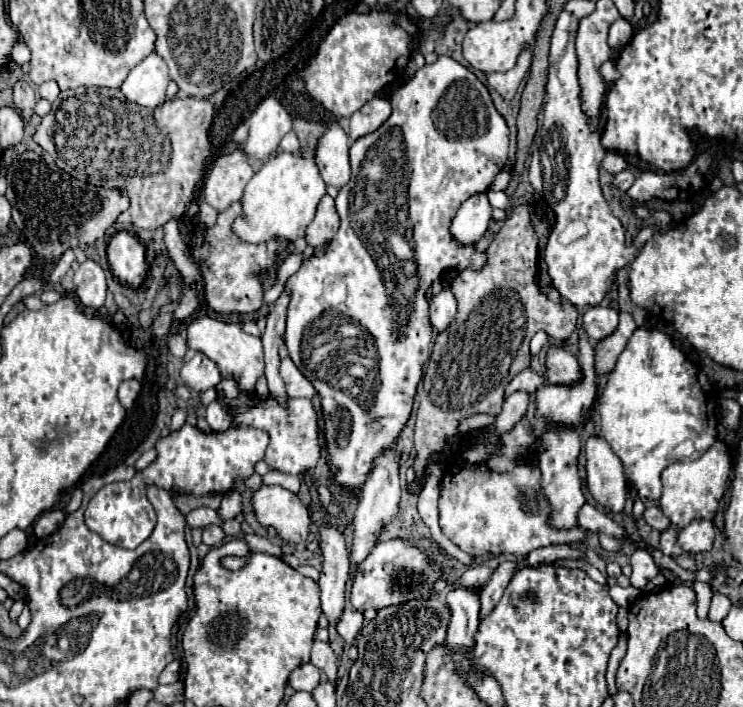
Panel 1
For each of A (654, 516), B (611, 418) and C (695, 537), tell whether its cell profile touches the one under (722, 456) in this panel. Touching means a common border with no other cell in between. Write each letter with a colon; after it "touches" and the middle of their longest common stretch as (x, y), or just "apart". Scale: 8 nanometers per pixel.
A: touches (666, 516)
B: touches (679, 461)
C: touches (693, 520)

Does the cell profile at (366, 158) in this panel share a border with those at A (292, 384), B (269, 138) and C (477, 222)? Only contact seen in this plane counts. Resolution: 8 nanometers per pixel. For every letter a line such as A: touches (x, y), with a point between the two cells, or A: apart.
A: touches (303, 374)
B: apart
C: touches (453, 218)

